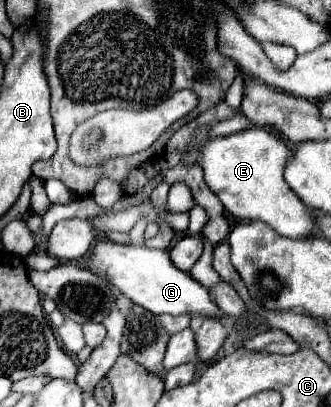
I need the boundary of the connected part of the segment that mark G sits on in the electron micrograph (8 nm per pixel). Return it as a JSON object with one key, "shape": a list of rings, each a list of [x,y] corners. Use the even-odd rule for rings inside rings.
{"shape":[[[95,240],[89,254],[85,256],[85,266],[111,282],[123,296],[131,302],[139,304],[141,308],[153,314],[205,314],[213,318],[223,318],[225,314],[211,302],[207,288],[197,284],[189,274],[177,270],[163,250],[151,250],[147,246],[133,246],[133,244],[115,244],[109,240]]]}

